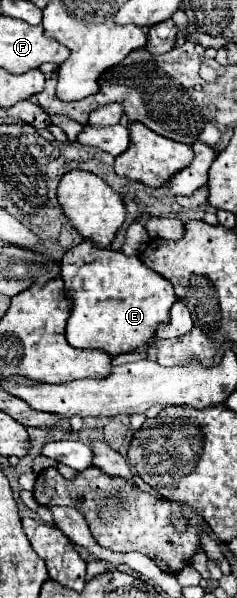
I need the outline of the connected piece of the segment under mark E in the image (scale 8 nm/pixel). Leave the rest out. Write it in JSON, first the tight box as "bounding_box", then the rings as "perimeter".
{"bounding_box":[60,240,176,356],"perimeter":[[[84,240],[82,244],[66,250],[62,262],[60,262],[60,274],[62,274],[62,280],[64,280],[64,290],[66,290],[66,296],[68,300],[72,302],[70,306],[70,318],[68,318],[68,324],[66,324],[66,338],[70,342],[70,346],[76,346],[76,348],[100,348],[104,350],[106,354],[110,356],[116,356],[116,354],[124,354],[124,352],[130,352],[134,348],[138,348],[140,344],[148,344],[152,338],[154,338],[154,332],[156,332],[156,326],[162,324],[162,322],[168,322],[170,320],[170,308],[172,304],[176,302],[176,296],[174,296],[174,288],[168,280],[164,280],[160,274],[152,272],[150,268],[144,268],[144,264],[136,258],[136,256],[126,256],[122,252],[116,252],[116,250],[110,250],[110,248],[98,248],[96,244],[92,244],[90,240]]]}

